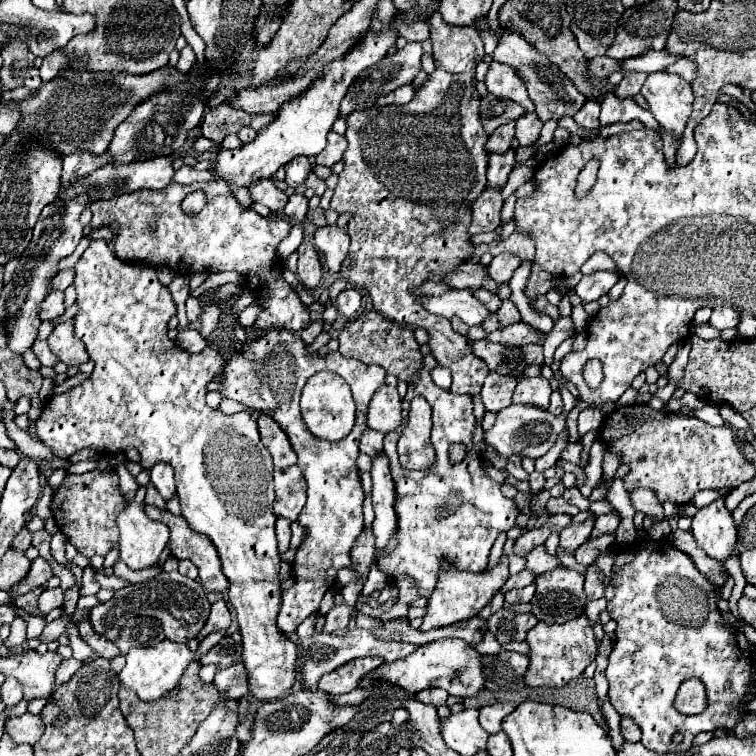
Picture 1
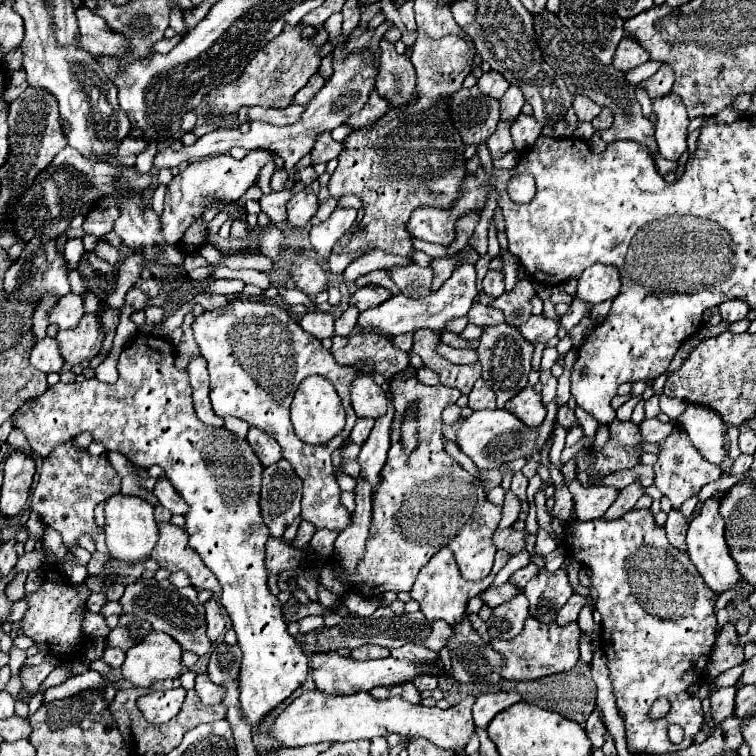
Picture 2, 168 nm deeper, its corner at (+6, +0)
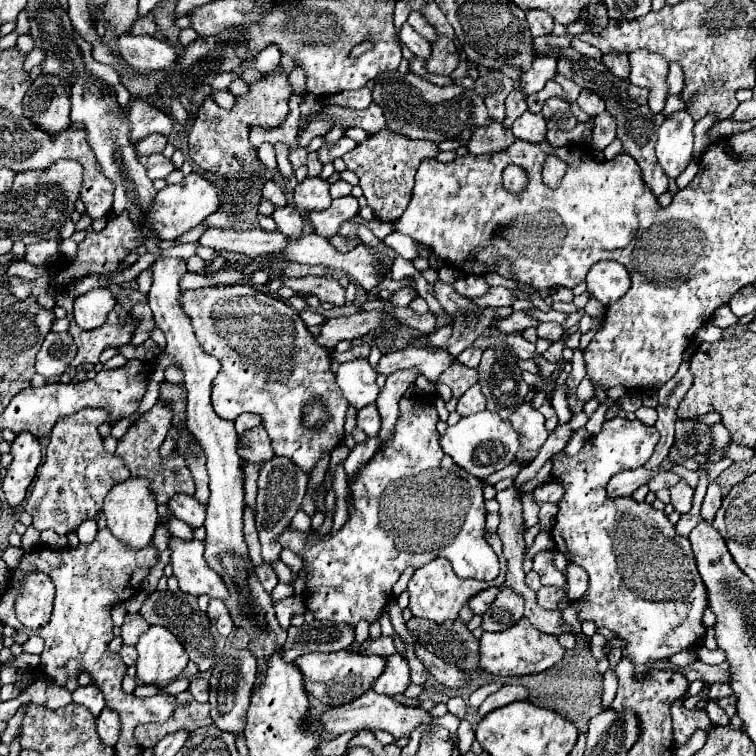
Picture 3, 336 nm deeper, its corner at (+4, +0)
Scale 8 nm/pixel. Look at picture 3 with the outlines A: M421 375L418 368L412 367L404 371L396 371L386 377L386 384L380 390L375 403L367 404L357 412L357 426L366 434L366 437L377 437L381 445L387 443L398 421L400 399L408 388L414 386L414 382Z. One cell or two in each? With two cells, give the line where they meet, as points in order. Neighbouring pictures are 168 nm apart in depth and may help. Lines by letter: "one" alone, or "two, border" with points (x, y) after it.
A: two, border (375, 403), (381, 422), (377, 436)

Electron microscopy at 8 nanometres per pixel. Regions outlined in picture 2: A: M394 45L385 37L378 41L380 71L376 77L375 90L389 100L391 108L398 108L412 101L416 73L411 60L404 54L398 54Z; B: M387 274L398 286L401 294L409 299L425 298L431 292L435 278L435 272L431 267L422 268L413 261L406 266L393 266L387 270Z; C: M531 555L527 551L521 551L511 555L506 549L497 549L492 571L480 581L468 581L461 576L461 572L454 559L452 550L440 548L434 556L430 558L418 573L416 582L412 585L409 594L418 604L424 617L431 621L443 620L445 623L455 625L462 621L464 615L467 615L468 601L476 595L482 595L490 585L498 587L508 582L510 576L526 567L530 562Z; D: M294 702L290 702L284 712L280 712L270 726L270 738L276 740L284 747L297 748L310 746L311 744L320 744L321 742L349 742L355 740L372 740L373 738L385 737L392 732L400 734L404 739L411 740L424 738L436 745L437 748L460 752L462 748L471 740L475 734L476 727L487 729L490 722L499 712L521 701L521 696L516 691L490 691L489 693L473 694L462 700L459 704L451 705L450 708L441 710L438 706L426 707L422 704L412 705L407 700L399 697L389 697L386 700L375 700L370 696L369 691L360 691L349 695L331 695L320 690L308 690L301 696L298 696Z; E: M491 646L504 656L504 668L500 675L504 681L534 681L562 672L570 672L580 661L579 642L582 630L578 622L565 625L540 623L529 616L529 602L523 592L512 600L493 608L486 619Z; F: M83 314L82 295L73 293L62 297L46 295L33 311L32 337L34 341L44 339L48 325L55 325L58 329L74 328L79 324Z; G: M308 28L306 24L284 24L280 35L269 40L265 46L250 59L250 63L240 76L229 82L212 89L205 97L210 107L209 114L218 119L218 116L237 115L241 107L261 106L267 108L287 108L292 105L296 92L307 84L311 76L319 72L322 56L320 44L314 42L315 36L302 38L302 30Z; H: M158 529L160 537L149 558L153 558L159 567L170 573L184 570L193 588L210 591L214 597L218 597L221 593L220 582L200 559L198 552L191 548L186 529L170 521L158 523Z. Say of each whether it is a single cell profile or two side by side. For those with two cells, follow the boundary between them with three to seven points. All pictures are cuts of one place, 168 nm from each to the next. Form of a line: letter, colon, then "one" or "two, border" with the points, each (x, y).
A: one
B: one
C: two, border (511, 555), (493, 578), (492, 584)
D: two, border (476, 694), (470, 712), (473, 722), (477, 726)
E: two, border (529, 616), (524, 621), (523, 628), (513, 638), (492, 639)
F: two, border (59, 297), (46, 313), (49, 324)
G: one
H: one

